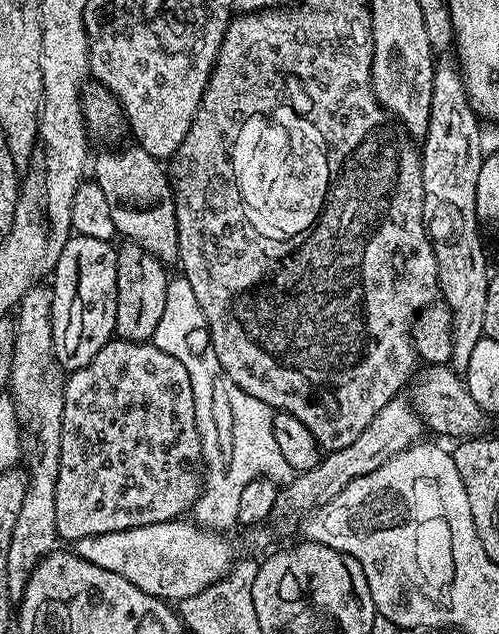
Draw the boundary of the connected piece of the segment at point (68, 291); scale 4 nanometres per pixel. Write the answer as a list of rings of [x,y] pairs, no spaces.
[[[76,233],[66,241],[62,257],[50,275],[52,288],[52,340],[56,360],[65,372],[71,373],[90,365],[98,353],[116,335],[116,310],[118,309],[118,265],[117,248],[107,239],[86,237]]]

